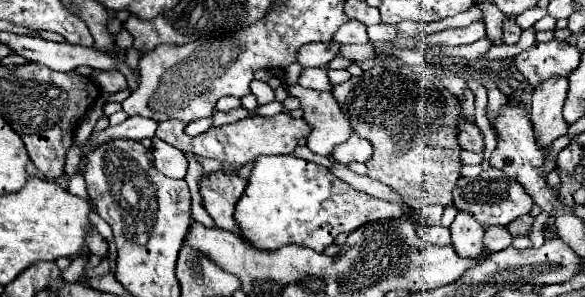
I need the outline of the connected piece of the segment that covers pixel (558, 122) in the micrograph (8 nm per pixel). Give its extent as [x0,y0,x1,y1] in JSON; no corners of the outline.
[530,78,568,150]

